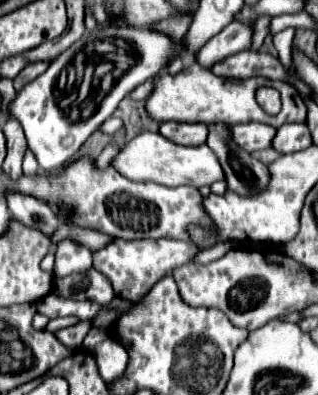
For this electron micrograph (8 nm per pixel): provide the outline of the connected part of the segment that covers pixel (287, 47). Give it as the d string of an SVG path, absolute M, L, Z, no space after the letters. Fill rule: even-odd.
M287 28L273 36L273 44L278 51L278 57L286 69L292 66L291 48L295 34L295 28Z

